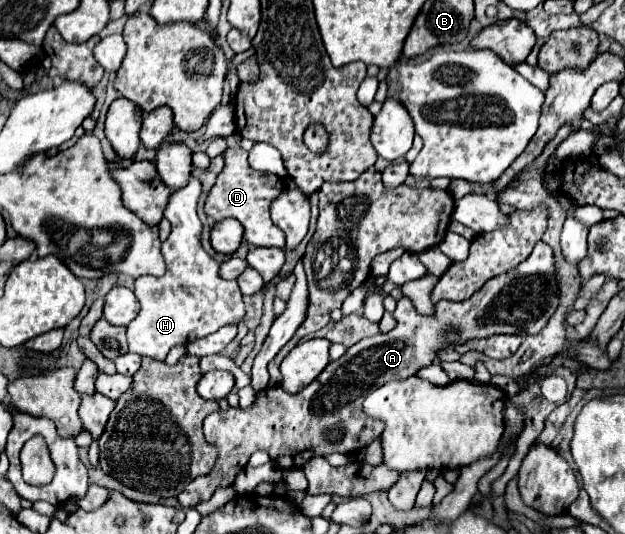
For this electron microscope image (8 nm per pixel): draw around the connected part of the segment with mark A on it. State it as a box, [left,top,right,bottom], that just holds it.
[178,240,558,506]

